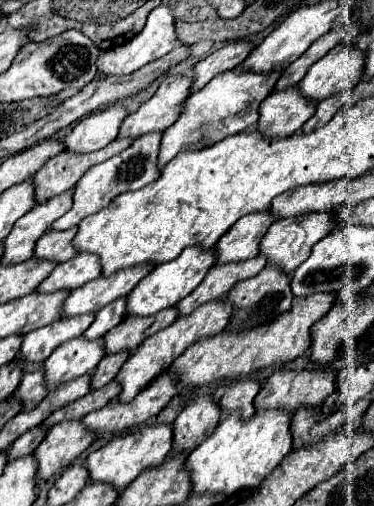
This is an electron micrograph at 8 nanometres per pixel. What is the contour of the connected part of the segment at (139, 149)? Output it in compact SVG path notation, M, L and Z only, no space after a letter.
M151 132L145 134L141 138L137 138L127 150L123 150L121 154L93 166L75 186L75 194L73 194L73 208L61 216L59 220L53 222L53 230L67 230L71 226L77 226L83 218L99 212L101 208L105 208L115 196L127 192L127 190L139 190L145 184L157 180L161 176L161 170L157 166L157 154L159 154L159 142L161 142L161 132Z

